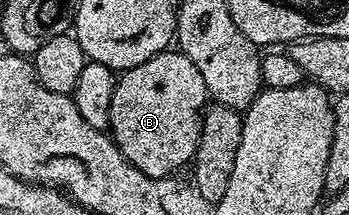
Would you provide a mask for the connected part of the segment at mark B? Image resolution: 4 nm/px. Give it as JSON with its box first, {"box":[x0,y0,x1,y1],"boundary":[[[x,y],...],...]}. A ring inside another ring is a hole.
{"box":[108,51,208,179],"boundary":[[[163,51],[136,67],[125,70],[114,82],[108,132],[126,156],[128,163],[140,167],[144,175],[155,179],[177,174],[181,165],[189,166],[202,134],[202,115],[208,105],[204,78],[196,71],[196,63],[181,51]]]}

